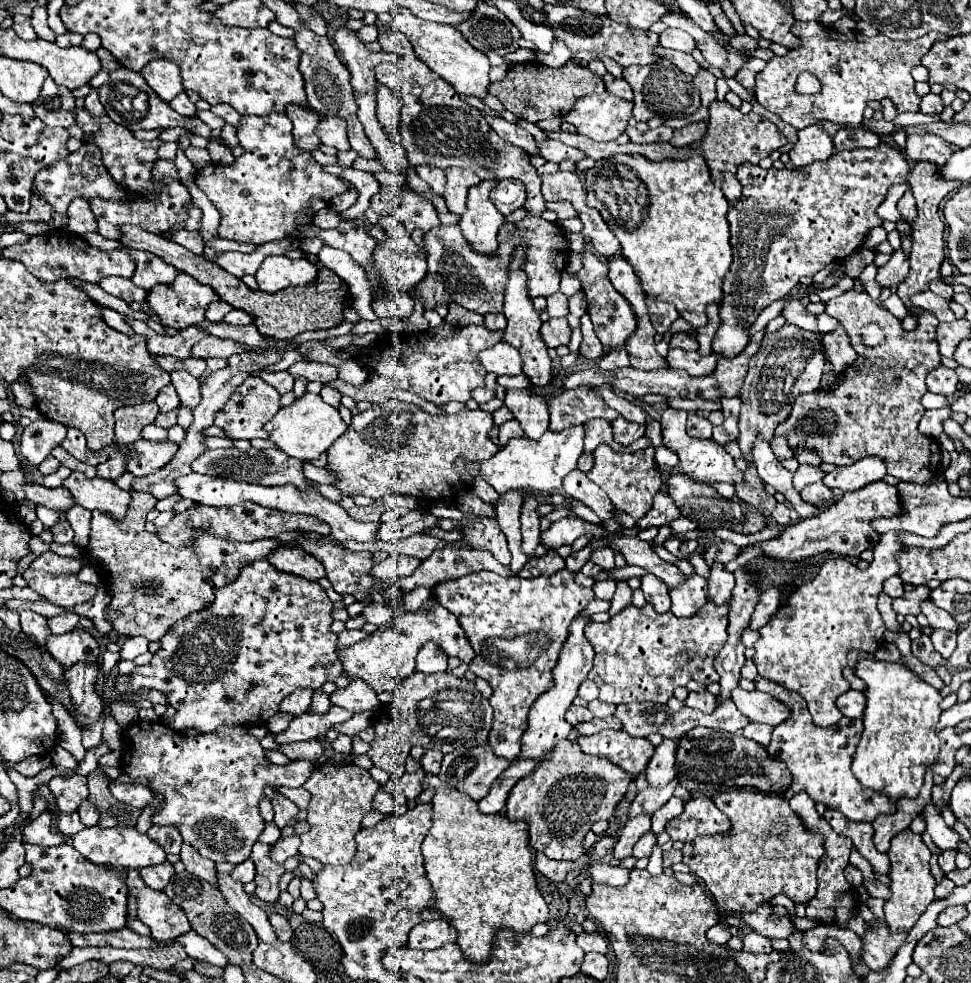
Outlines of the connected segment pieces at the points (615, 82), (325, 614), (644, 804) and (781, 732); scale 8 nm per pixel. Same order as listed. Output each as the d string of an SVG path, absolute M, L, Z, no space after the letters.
M605 73L605 75L603 75L603 81L605 81L605 87L607 87L609 93L613 93L613 95L617 95L617 97L623 97L623 99L627 99L627 101L633 99L633 91L631 91L631 87L629 87L627 81L617 79L617 77L613 77L611 73Z
M259 559L255 563L249 563L247 567L243 567L243 571L239 573L239 577L221 587L217 593L215 593L215 601L211 605L207 605L203 611L197 611L197 613L191 613L189 617L177 621L171 631L167 631L167 635L163 635L161 639L161 647L159 651L153 655L151 663L149 665L143 665L143 667L135 667L135 671L131 673L131 683L129 683L129 675L117 675L117 685L115 689L125 695L125 693L135 693L139 689L157 689L161 691L165 697L167 697L167 703L177 711L175 713L175 719L167 725L175 731L183 731L183 729L197 729L201 733L213 733L217 731L219 727L233 727L233 725L245 725L245 727L251 727L257 723L257 727L265 727L267 721L279 713L279 705L281 701L291 695L293 691L297 689L319 689L323 683L335 683L335 679L341 675L343 667L339 667L339 659L337 659L337 635L331 631L331 623L333 623L333 603L329 601L327 593L319 587L319 583L311 583L303 577L297 577L297 575L287 575L283 571L275 571L275 567L271 567L271 563L267 559Z
M675 777L667 787L663 789L655 789L655 787L645 787L643 791L639 791L639 795L635 797L635 801L631 803L631 811L629 811L629 819L635 817L635 815L641 815L641 813L655 813L659 807L663 807L671 795L673 795L673 789L677 787L679 779Z
M757 675L753 683L755 689L765 691L775 699L779 699L781 703L787 703L787 707L791 707L791 719L787 719L787 723L781 723L779 727L773 729L773 739L769 745L769 755L773 759L783 761L793 775L793 783L787 789L785 799L791 799L791 795L799 791L807 791L807 795L811 795L815 803L823 803L829 809L837 809L851 821L865 821L865 823L873 823L875 817L881 813L887 815L895 813L893 799L885 797L881 791L861 785L851 771L851 759L859 743L859 735L863 731L861 719L843 717L837 725L817 727L811 719L805 699L799 693L785 689L775 681L763 679L761 675Z

